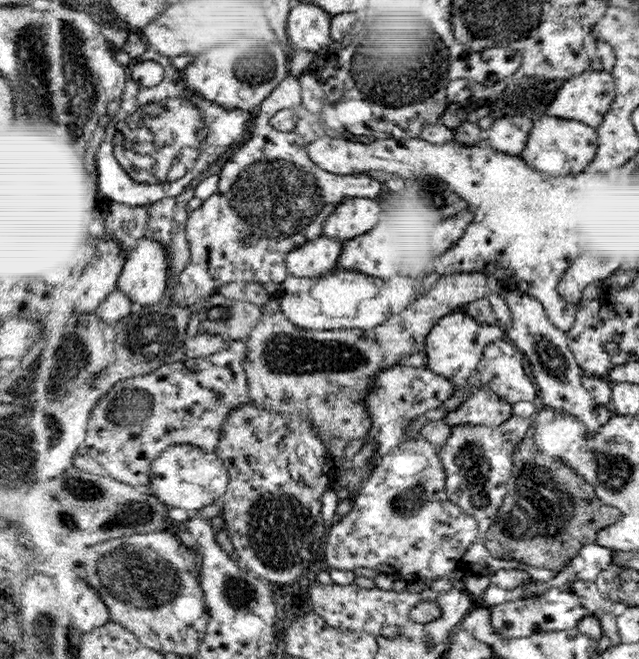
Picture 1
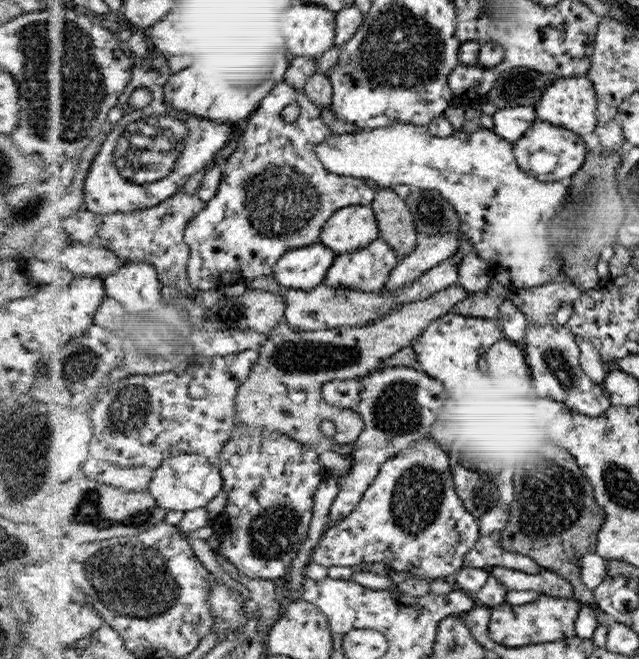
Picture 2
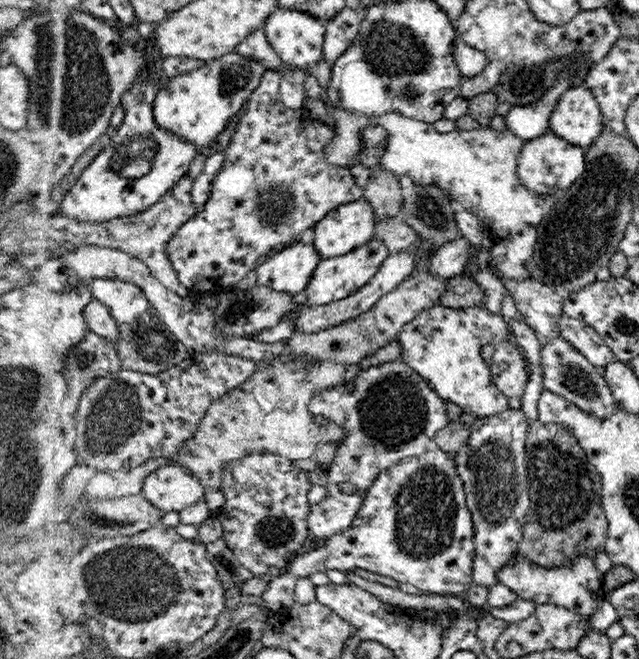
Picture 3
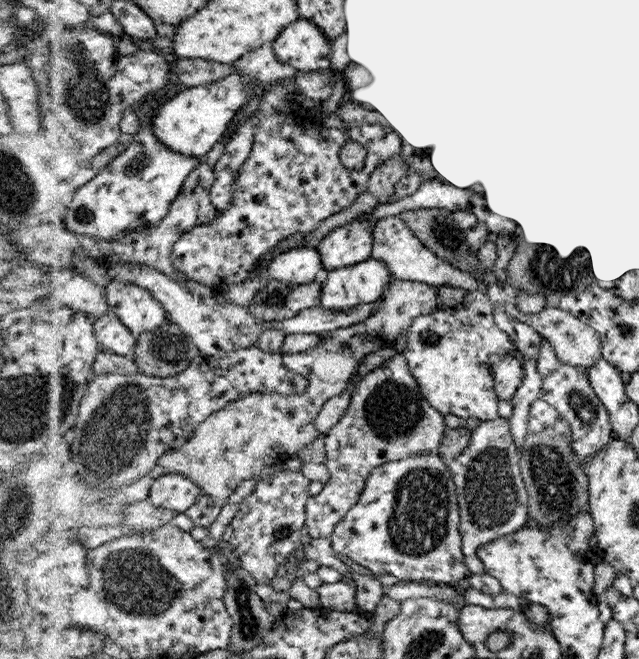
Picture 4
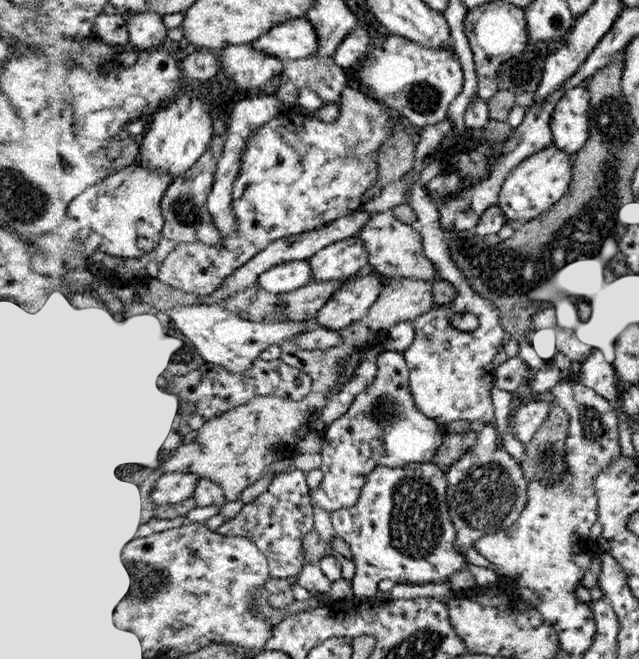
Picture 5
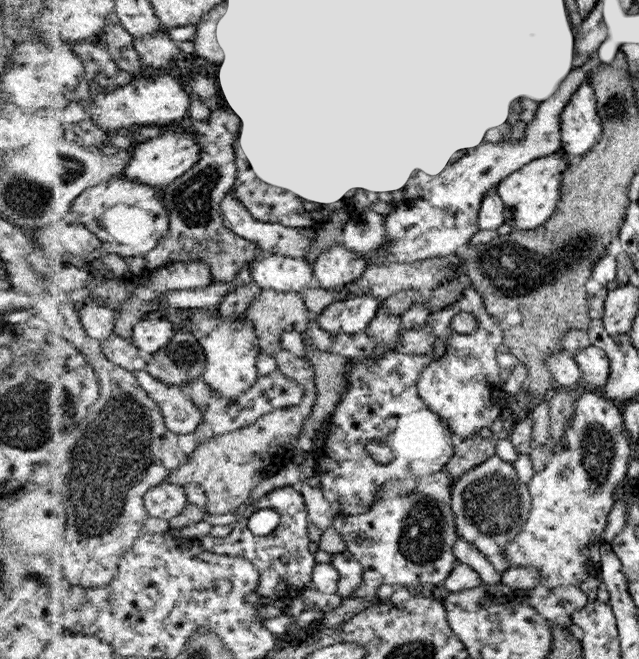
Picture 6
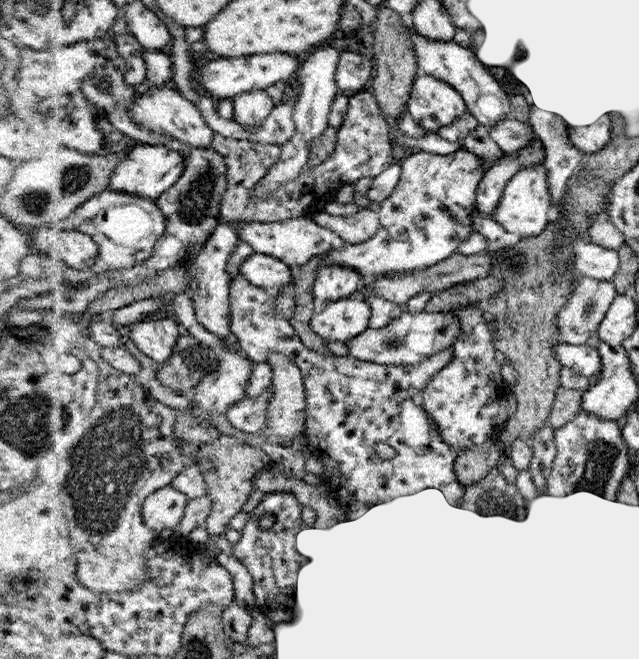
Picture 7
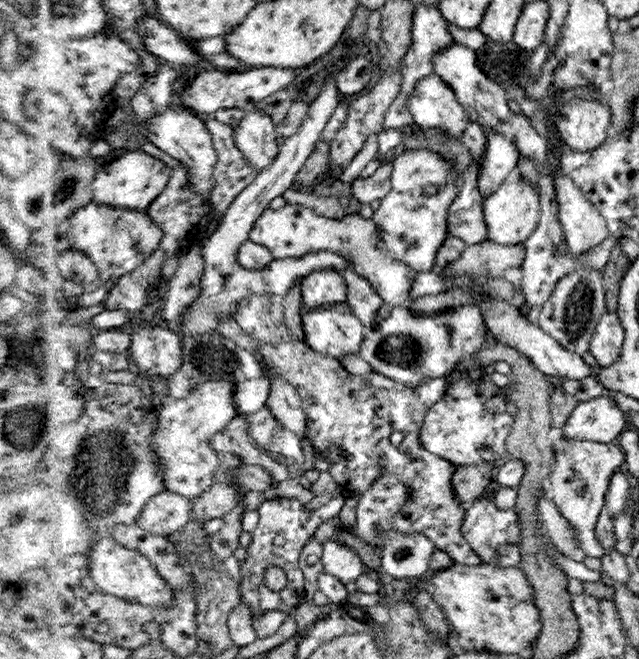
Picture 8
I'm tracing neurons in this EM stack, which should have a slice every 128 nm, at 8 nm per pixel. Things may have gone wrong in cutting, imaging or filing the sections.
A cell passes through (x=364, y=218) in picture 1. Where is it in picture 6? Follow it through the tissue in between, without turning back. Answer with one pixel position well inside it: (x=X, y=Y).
(x=338, y=267)

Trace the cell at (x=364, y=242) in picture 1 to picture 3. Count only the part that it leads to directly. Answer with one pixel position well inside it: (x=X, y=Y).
(x=336, y=279)

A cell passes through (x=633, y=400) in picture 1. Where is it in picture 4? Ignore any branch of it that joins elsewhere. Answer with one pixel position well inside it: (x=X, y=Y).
(x=607, y=381)

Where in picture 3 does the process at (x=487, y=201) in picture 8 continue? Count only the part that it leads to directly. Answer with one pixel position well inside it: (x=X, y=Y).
(x=549, y=165)

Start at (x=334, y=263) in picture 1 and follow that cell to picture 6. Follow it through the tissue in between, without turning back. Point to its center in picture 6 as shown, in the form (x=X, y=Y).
(x=286, y=274)

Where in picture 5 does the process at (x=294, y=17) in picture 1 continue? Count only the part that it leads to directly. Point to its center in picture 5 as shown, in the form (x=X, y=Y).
(x=299, y=40)

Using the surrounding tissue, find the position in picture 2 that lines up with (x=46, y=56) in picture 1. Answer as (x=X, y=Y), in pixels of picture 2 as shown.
(x=46, y=57)

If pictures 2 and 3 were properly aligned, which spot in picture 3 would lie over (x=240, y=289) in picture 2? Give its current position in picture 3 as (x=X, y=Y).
(x=228, y=295)

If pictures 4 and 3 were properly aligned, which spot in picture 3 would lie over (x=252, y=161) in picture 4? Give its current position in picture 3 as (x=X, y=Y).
(x=242, y=163)

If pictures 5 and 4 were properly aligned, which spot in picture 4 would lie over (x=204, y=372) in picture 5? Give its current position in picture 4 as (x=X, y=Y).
(x=201, y=375)

